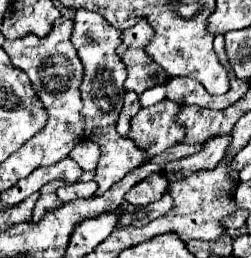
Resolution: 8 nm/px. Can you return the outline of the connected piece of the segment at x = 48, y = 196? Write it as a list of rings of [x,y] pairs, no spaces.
[[[50,181],[50,183],[46,183],[46,185],[40,189],[40,197],[38,197],[36,207],[34,207],[34,219],[32,219],[34,223],[38,223],[38,221],[44,217],[46,211],[58,209],[58,207],[64,205],[64,203],[58,199],[58,195],[56,195],[56,189],[62,187],[62,185],[64,185],[64,181]]]

